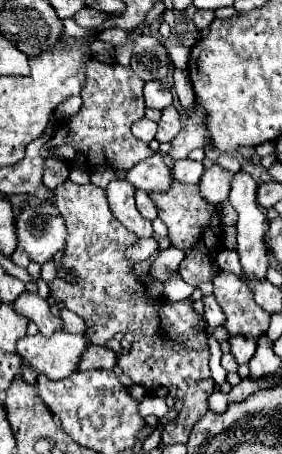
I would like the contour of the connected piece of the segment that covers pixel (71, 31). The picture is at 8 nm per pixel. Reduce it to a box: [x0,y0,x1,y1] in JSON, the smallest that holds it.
[63,19,95,39]

